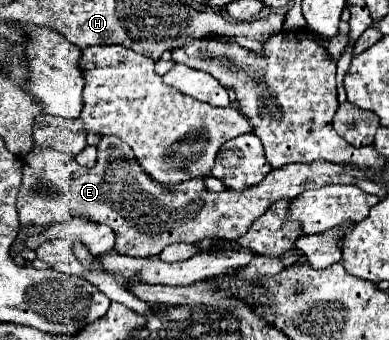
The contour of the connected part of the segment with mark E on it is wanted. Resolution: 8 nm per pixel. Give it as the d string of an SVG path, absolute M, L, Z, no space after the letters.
M103 136L97 144L97 154L97 164L93 168L85 168L75 164L75 160L65 162L63 152L33 148L23 158L23 184L17 196L21 226L49 228L79 216L111 226L117 236L115 250L119 254L149 258L177 242L193 244L203 238L223 238L233 242L281 198L295 198L305 190L321 188L325 184L353 184L357 178L365 178L357 166L319 160L311 164L287 164L271 170L263 182L249 186L247 190L223 190L215 194L205 188L203 178L193 178L179 186L165 188L139 166L131 146L117 136Z

